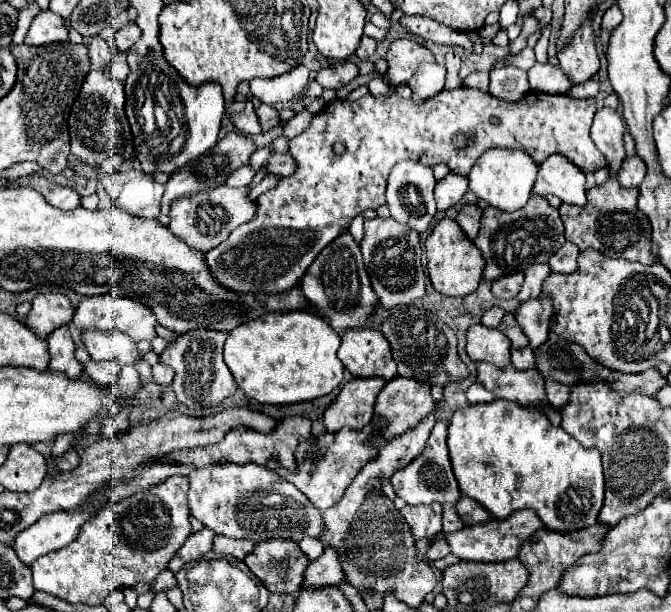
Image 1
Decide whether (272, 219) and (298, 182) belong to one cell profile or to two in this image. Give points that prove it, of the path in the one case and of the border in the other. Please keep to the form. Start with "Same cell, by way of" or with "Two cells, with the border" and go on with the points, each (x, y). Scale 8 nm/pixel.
Same cell, by way of (275, 210)

